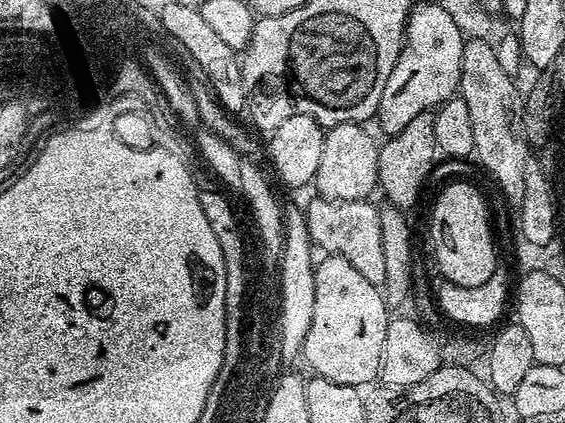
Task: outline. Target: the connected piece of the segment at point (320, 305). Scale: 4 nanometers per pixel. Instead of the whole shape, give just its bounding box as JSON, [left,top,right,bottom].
[302,255,390,386]

